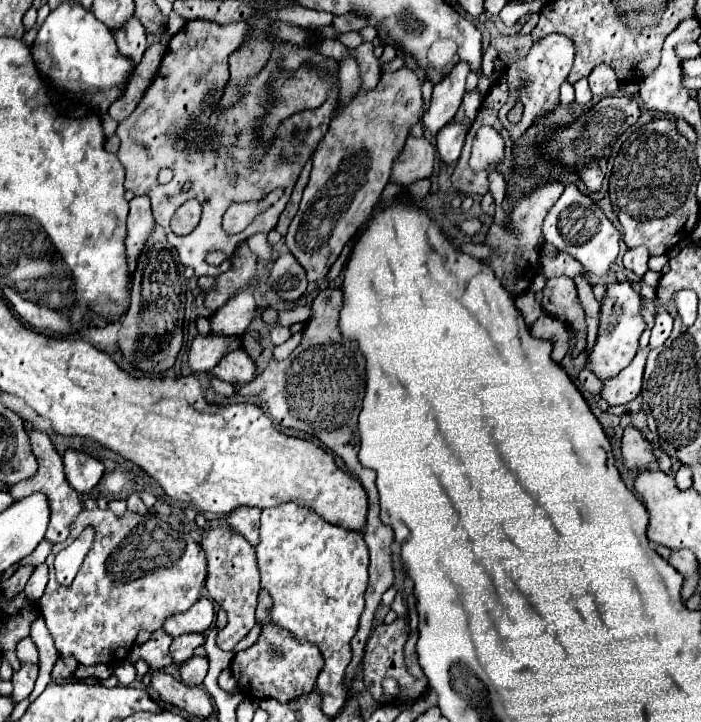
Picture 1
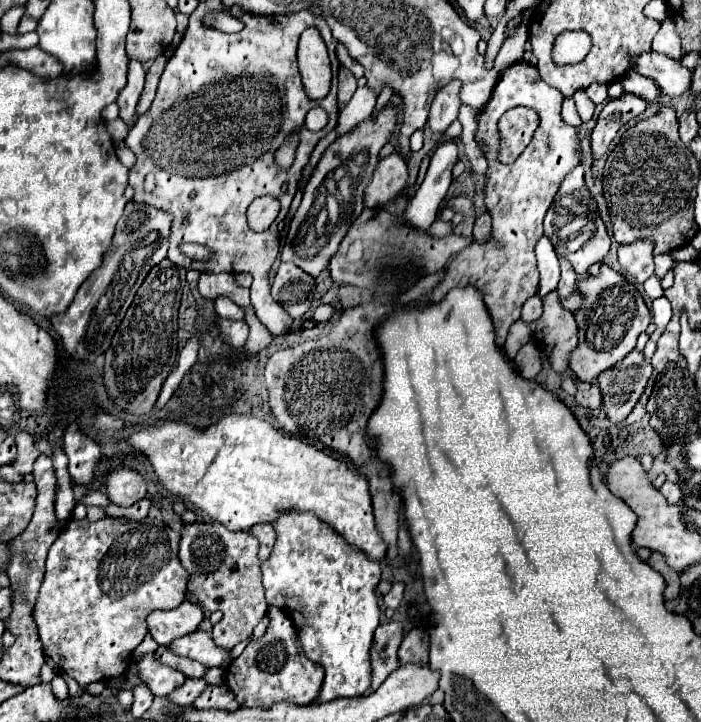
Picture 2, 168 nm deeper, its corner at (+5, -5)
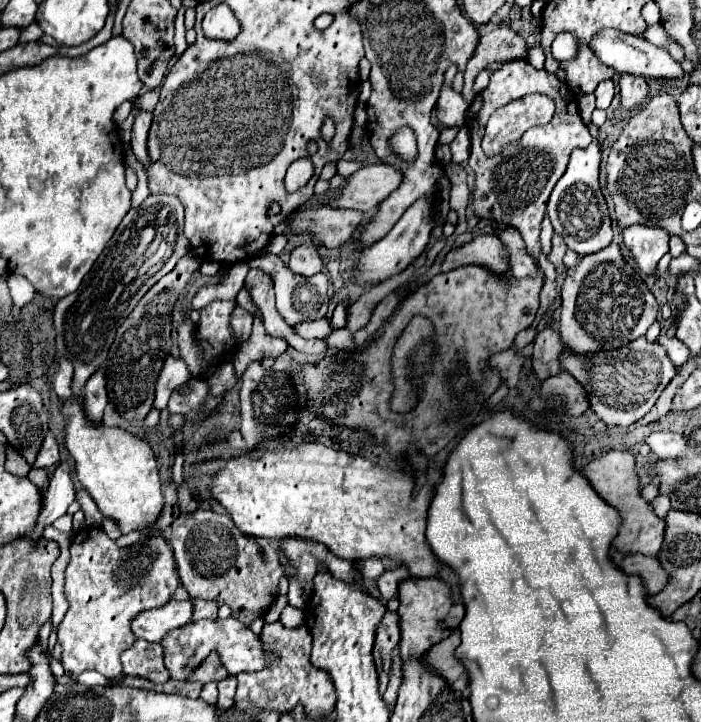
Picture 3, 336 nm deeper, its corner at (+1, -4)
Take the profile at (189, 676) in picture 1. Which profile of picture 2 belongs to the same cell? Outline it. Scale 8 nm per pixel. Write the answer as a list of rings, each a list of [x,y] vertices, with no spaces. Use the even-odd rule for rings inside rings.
[[[153,654],[143,656],[143,658],[137,662],[137,666],[139,666],[139,676],[141,676],[141,680],[151,688],[151,692],[153,692],[155,696],[167,696],[167,694],[171,694],[173,690],[177,690],[179,686],[183,686],[185,680],[187,680],[187,676],[185,676],[183,672],[173,670],[173,668],[169,668],[169,666],[161,664],[161,662],[157,662],[157,660],[153,658]]]

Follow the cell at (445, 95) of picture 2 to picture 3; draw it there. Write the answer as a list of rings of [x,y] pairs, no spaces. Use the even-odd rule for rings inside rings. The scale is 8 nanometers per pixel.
[[[451,65],[445,73],[445,83],[443,84],[443,91],[439,95],[439,101],[435,105],[435,115],[437,119],[447,125],[447,127],[453,127],[453,125],[463,125],[465,123],[465,113],[467,113],[467,103],[463,99],[461,93],[453,91],[449,81],[452,81],[457,73],[457,67]]]

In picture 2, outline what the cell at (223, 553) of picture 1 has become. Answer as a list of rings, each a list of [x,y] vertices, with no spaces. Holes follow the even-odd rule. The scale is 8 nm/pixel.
[[[199,518],[195,524],[183,526],[179,560],[191,576],[189,592],[195,592],[203,608],[223,612],[223,620],[215,624],[211,632],[213,642],[223,650],[231,650],[239,642],[247,640],[267,612],[257,550],[259,542],[249,532],[231,532],[207,518]]]

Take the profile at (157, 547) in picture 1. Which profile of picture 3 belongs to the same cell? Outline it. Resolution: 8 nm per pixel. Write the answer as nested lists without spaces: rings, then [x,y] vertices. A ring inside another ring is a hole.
[[[101,527],[81,529],[71,543],[71,561],[65,573],[69,611],[59,625],[65,671],[79,675],[93,669],[107,679],[119,675],[119,655],[135,643],[129,627],[131,619],[145,609],[165,605],[177,583],[179,577],[167,539],[147,537],[129,549],[119,549]]]

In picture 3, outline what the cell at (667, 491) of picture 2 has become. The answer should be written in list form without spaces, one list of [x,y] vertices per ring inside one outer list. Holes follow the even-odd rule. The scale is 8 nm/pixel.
[[[657,495],[657,497],[651,501],[651,507],[653,507],[653,511],[655,511],[657,517],[667,517],[667,513],[669,513],[669,509],[671,509],[671,503],[669,503],[667,497]]]

